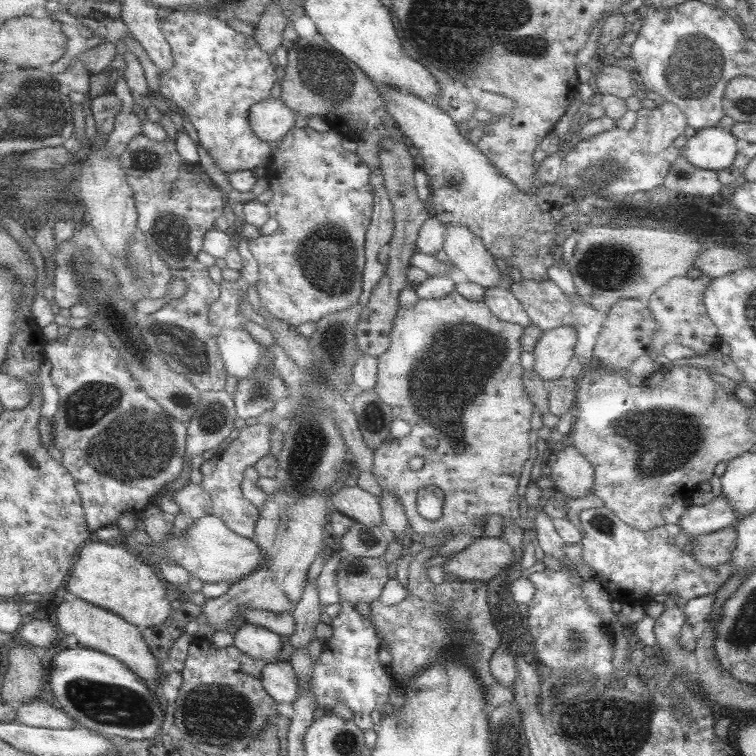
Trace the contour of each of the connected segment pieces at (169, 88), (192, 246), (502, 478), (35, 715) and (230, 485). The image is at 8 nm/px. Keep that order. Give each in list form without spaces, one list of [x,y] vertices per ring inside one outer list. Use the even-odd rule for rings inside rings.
[[[209,10],[173,12],[169,18],[161,20],[161,26],[169,44],[173,46],[173,70],[161,72],[159,76],[159,92],[163,94],[163,100],[171,100],[179,108],[183,108],[183,112],[187,114],[187,118],[199,134],[201,146],[225,174],[267,166],[269,156],[273,154],[273,144],[261,140],[255,134],[249,116],[255,104],[271,98],[271,88],[277,82],[277,64],[271,58],[271,54],[261,48],[255,36],[239,34],[225,22],[225,16],[217,16]]]
[[[139,134],[129,142],[119,160],[129,176],[127,182],[135,192],[143,240],[147,240],[153,254],[165,262],[169,270],[193,270],[199,254],[205,252],[205,236],[215,230],[215,220],[229,210],[227,194],[215,186],[205,174],[205,168],[189,164],[179,156],[177,140],[157,142]]]
[[[453,292],[445,298],[437,300],[419,300],[413,308],[401,308],[391,332],[391,348],[387,354],[379,358],[379,384],[375,392],[379,398],[393,408],[393,416],[405,420],[411,426],[411,434],[401,440],[391,440],[375,450],[375,470],[373,476],[377,478],[383,492],[391,492],[399,496],[405,504],[405,512],[411,520],[411,536],[423,540],[427,536],[435,538],[435,542],[447,542],[457,534],[471,534],[473,540],[485,538],[485,522],[489,516],[499,514],[503,516],[503,536],[513,548],[515,558],[513,566],[493,584],[493,598],[499,598],[499,620],[513,626],[515,612],[519,604],[511,600],[509,594],[509,580],[507,576],[523,566],[523,542],[525,530],[517,526],[515,520],[521,518],[519,510],[519,478],[523,472],[525,462],[531,456],[531,416],[537,410],[529,390],[525,388],[525,374],[521,366],[521,354],[525,346],[521,340],[525,330],[519,324],[501,320],[487,302],[475,302],[465,298],[461,292]],[[423,440],[437,442],[435,450],[427,448]],[[411,458],[423,458],[425,464],[419,472],[411,470]],[[427,486],[437,486],[445,492],[445,514],[439,520],[427,520],[419,512],[419,490]]]
[[[43,700],[39,702],[29,702],[21,708],[17,708],[17,720],[23,726],[33,726],[33,728],[53,728],[53,730],[73,730],[73,718],[65,712],[59,710]]]
[[[257,424],[255,428],[249,428],[245,426],[243,430],[239,430],[239,438],[233,440],[229,444],[229,448],[223,454],[223,458],[215,458],[215,460],[209,460],[207,462],[207,472],[205,472],[205,466],[201,468],[203,474],[203,488],[205,492],[209,492],[211,496],[211,516],[217,516],[217,518],[223,518],[225,524],[245,536],[245,538],[255,538],[255,532],[257,532],[257,522],[261,518],[261,508],[257,508],[243,492],[243,482],[245,482],[245,472],[247,468],[255,468],[259,464],[259,460],[263,460],[265,456],[271,456],[271,430],[275,428],[267,428],[263,424]]]

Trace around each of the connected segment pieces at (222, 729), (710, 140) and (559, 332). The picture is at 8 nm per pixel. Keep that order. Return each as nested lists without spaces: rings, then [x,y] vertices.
[[[193,636],[187,666],[181,672],[183,686],[175,702],[175,724],[181,726],[185,740],[217,746],[223,752],[249,750],[257,736],[277,718],[277,702],[265,692],[265,666],[267,662],[255,660],[235,644],[221,650],[213,646],[211,636]]]
[[[719,126],[701,128],[685,140],[681,154],[699,170],[723,170],[735,158],[735,136]]]
[[[569,326],[545,332],[533,352],[535,356],[533,370],[547,382],[561,380],[569,372],[569,366],[575,364],[577,342],[579,342],[577,330]]]

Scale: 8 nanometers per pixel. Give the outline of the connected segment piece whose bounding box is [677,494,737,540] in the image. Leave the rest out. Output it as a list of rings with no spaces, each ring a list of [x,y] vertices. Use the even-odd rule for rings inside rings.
[[[721,494],[703,506],[689,504],[685,514],[681,514],[677,528],[691,540],[695,536],[705,536],[709,532],[717,532],[721,528],[735,524],[737,524],[735,510],[727,504],[725,496]]]

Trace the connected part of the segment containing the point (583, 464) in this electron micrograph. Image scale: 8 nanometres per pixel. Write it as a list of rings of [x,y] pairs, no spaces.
[[[567,444],[565,450],[557,454],[557,462],[551,464],[551,480],[555,484],[553,490],[563,492],[573,500],[595,490],[597,472],[577,446]]]

